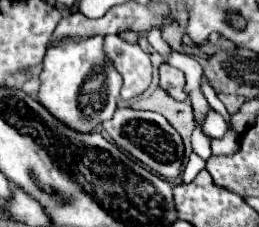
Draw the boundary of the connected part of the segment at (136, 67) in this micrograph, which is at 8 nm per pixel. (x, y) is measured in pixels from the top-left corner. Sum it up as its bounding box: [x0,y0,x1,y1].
[104,34,152,100]

